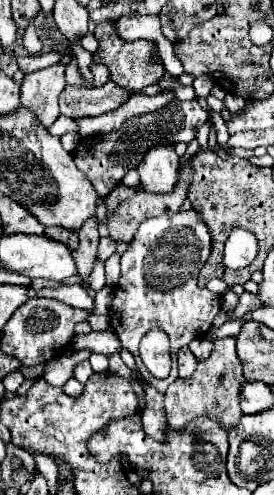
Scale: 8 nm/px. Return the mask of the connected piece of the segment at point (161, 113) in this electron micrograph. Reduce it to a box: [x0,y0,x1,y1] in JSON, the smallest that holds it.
[73,99,209,197]

